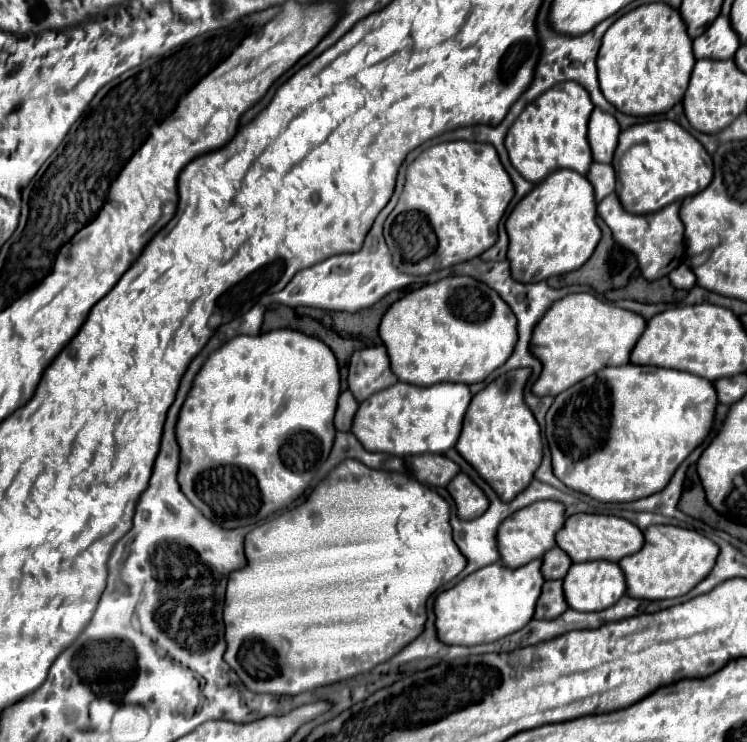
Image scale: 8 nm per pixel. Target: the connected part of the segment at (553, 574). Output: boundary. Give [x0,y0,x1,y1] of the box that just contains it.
[541,547,571,579]

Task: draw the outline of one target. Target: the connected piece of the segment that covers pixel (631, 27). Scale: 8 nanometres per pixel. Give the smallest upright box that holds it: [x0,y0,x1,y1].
[597,3,695,117]

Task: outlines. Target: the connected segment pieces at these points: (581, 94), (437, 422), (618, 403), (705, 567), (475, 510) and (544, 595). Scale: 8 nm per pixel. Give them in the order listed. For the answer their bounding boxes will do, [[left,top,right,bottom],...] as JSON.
[[505,81,593,183],[351,383,469,457],[545,365,717,503],[619,525,719,601],[447,473,489,519],[535,581,567,619]]

